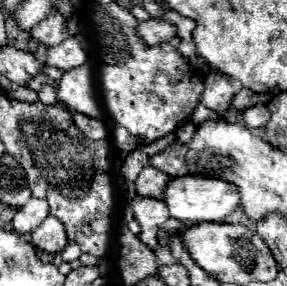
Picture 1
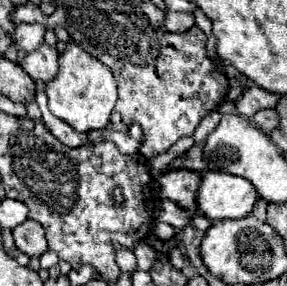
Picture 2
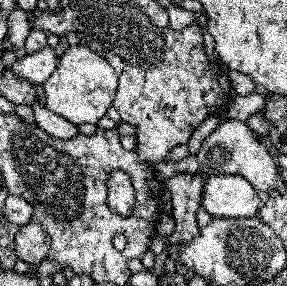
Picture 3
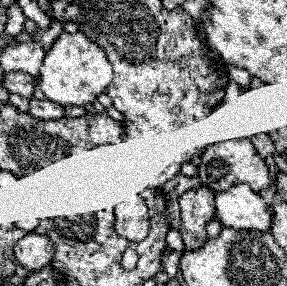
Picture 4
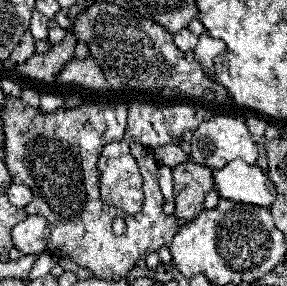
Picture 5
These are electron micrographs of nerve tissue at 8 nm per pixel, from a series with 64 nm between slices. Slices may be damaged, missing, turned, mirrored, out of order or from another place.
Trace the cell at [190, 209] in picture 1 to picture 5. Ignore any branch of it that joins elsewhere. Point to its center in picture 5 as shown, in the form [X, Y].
[238, 181]

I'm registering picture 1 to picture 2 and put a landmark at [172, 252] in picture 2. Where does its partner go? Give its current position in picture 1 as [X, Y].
[145, 245]

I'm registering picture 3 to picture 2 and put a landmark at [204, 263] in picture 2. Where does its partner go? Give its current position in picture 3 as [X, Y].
[199, 259]

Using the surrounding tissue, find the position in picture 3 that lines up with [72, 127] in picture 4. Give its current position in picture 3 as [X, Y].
[81, 146]

